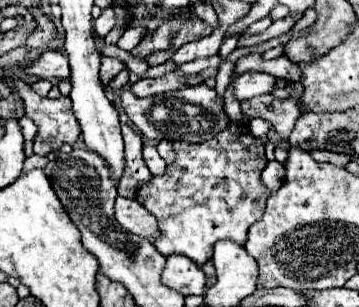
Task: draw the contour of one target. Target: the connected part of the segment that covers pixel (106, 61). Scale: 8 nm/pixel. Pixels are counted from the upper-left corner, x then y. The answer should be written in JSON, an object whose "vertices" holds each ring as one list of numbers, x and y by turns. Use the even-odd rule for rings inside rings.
{"vertices":[[103,57,101,59,101,81,103,85,107,85,119,71,125,69,125,63,117,57]]}

